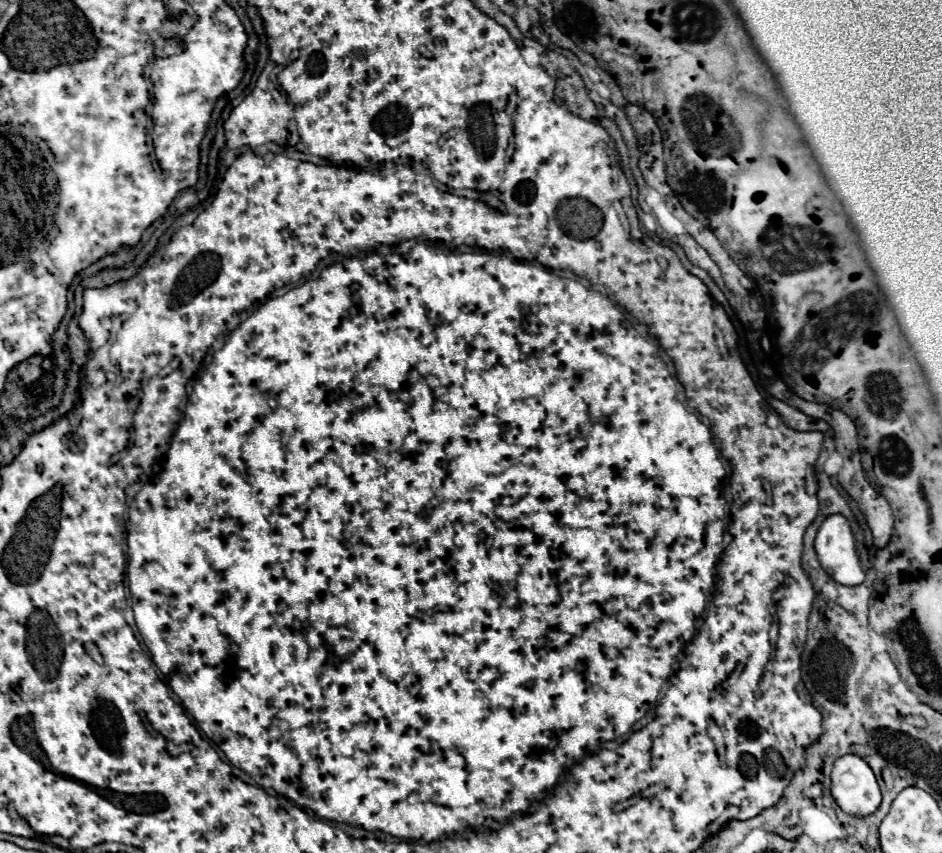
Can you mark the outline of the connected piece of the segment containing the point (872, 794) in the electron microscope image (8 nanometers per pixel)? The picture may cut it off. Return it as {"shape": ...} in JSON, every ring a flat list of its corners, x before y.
{"shape":[[848,767,838,779,838,805,850,807,854,817,868,817,880,807,882,793,876,783,874,771,868,767]]}

